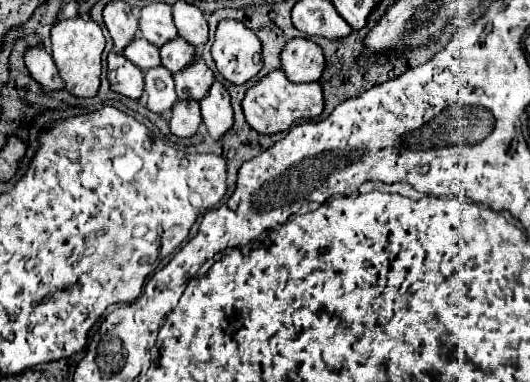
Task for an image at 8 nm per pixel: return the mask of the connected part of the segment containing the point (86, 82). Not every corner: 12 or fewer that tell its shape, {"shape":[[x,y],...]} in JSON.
{"shape":[[89,18],[51,26],[65,88],[95,96],[105,36]]}

